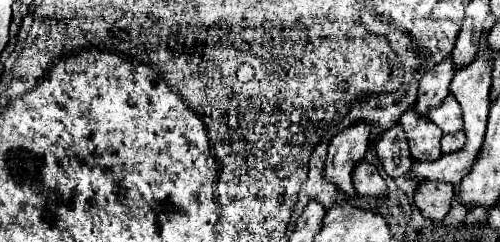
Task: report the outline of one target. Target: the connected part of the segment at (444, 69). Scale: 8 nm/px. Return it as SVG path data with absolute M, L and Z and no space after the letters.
M444 59L422 77L418 99L414 105L418 115L426 115L430 109L438 107L450 95L450 81L454 79L454 71L456 69L452 67L452 61Z

